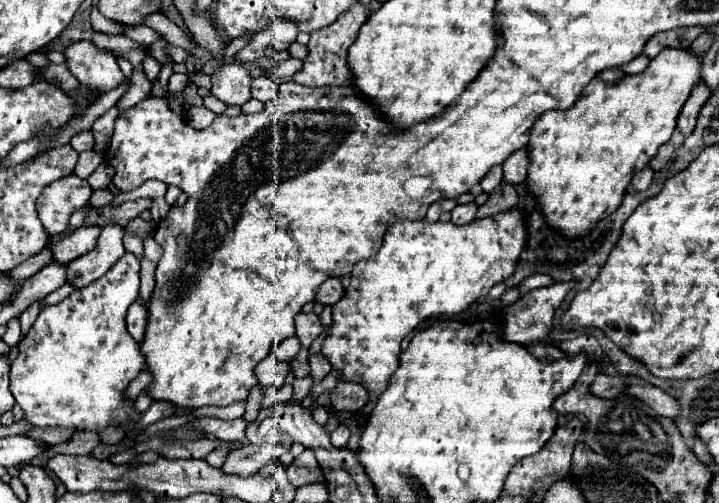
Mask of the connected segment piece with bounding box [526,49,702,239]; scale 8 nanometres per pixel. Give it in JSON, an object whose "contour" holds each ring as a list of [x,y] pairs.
{"contour":[[[664,49],[652,59],[646,71],[638,75],[626,75],[614,83],[592,79],[586,91],[580,93],[580,101],[576,101],[568,111],[546,111],[538,117],[528,141],[530,163],[526,187],[538,201],[548,227],[554,227],[554,231],[560,231],[560,235],[566,239],[586,237],[598,221],[620,207],[634,173],[644,169],[656,155],[658,147],[668,143],[672,137],[678,113],[690,97],[692,87],[700,79],[700,67],[700,55]]]}

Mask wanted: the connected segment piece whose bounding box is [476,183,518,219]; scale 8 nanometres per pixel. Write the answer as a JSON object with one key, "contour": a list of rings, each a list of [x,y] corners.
{"contour":[[[502,183],[502,185],[498,187],[498,191],[496,191],[494,195],[490,195],[488,201],[486,201],[482,207],[478,207],[476,219],[480,219],[480,217],[484,219],[486,215],[496,215],[496,213],[500,213],[500,211],[514,209],[516,203],[518,203],[518,193],[516,193],[516,189],[510,187],[510,185],[506,185],[506,183]]]}

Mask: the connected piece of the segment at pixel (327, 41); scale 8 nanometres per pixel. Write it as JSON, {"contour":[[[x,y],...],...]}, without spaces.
{"contour":[[[356,3],[348,13],[344,13],[338,21],[334,21],[332,25],[310,33],[310,41],[308,41],[308,57],[304,59],[304,67],[302,71],[298,71],[294,75],[294,81],[300,85],[308,85],[308,87],[324,87],[324,85],[350,85],[352,83],[352,73],[348,69],[346,63],[346,55],[348,55],[348,47],[350,43],[356,39],[360,27],[364,25],[364,21],[368,19],[368,9],[364,3]]]}

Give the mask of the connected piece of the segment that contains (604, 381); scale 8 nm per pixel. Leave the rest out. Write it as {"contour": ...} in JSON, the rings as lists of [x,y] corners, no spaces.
{"contour":[[[598,373],[590,385],[590,391],[596,397],[616,397],[624,391],[624,377],[608,377],[604,373]]]}

